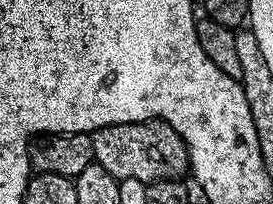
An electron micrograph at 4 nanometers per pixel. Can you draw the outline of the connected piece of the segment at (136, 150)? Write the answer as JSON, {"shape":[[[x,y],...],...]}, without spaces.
{"shape":[[[137,121],[103,125],[94,130],[94,159],[117,181],[140,179],[147,183],[181,178],[190,168],[184,139],[167,121]]]}

